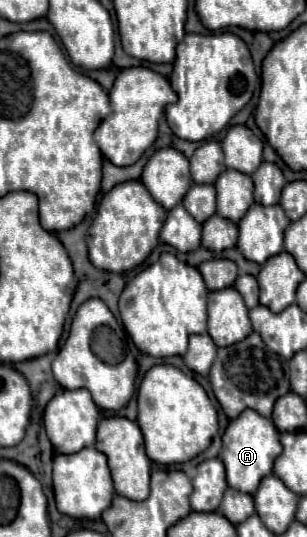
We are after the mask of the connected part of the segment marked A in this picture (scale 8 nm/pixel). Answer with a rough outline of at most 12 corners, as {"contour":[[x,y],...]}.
{"contour":[[255,410],[229,422],[219,454],[231,488],[255,494],[281,454]]}

